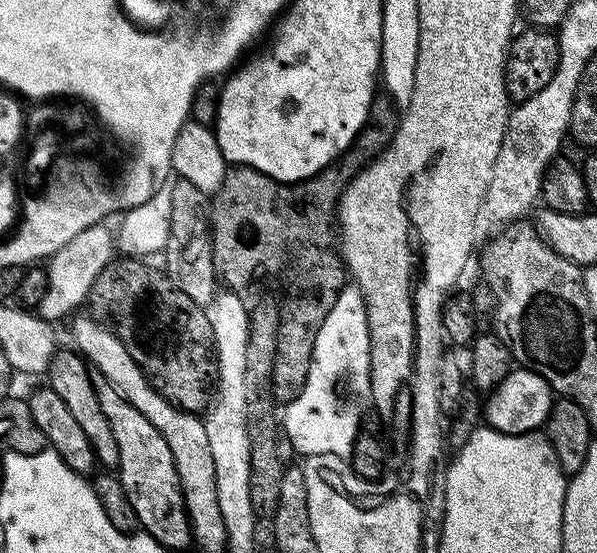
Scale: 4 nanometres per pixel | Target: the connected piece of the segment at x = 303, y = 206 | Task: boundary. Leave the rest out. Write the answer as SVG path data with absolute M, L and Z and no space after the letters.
M387 97L373 98L368 110L368 121L358 136L360 159L353 153L345 154L340 167L327 171L318 180L304 184L298 188L278 188L269 183L264 176L255 171L242 171L233 166L226 174L220 190L214 196L214 206L210 211L210 230L212 232L212 256L214 269L221 280L224 279L229 288L244 289L255 279L264 279L267 275L276 275L279 271L296 271L289 281L288 304L283 304L280 317L280 331L276 334L276 359L272 370L272 393L277 400L291 401L306 385L306 377L310 373L310 361L314 353L314 341L318 337L318 329L322 321L326 321L326 313L334 305L340 291L346 286L346 268L344 256L338 246L337 211L340 195L348 186L352 176L361 164L367 165L381 155L390 145L396 132L398 111L391 99Z

